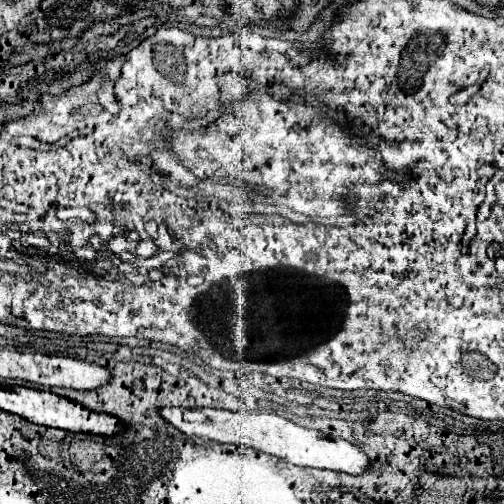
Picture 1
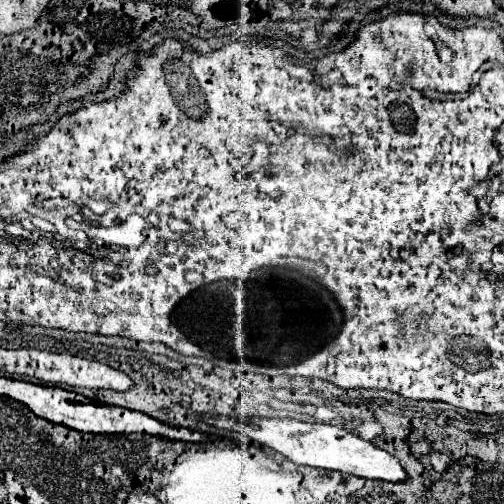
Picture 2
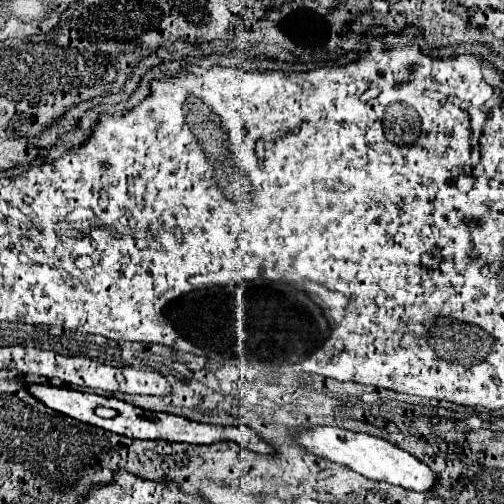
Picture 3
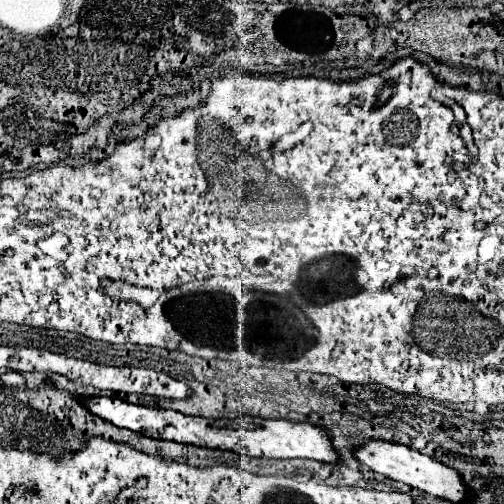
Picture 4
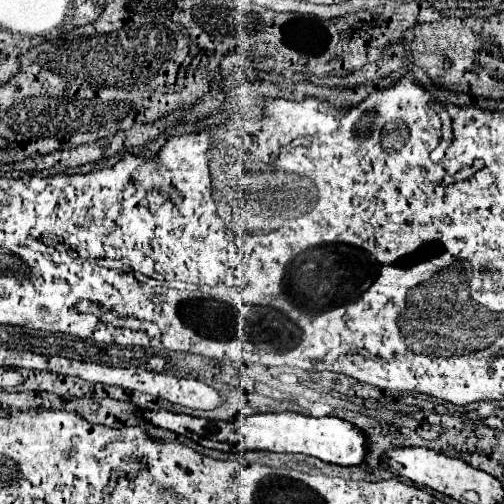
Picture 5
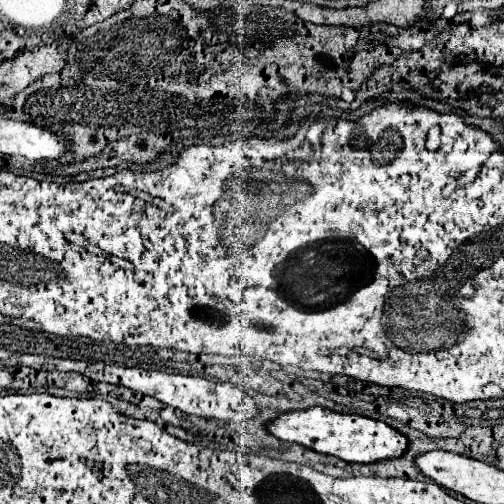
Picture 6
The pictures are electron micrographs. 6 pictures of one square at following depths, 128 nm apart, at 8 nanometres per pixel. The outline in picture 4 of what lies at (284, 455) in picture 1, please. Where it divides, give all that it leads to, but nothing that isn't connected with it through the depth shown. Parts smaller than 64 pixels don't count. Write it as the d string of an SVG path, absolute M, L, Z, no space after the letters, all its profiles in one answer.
M368 440L362 446L358 446L358 450L354 454L370 470L384 474L386 478L392 478L396 482L404 482L412 488L426 492L426 494L434 494L434 496L450 500L450 502L464 502L468 498L468 488L462 482L462 476L458 470L454 470L454 468L450 468L450 466L446 466L426 454L420 454L418 450L414 450L410 446L384 442L384 440Z

